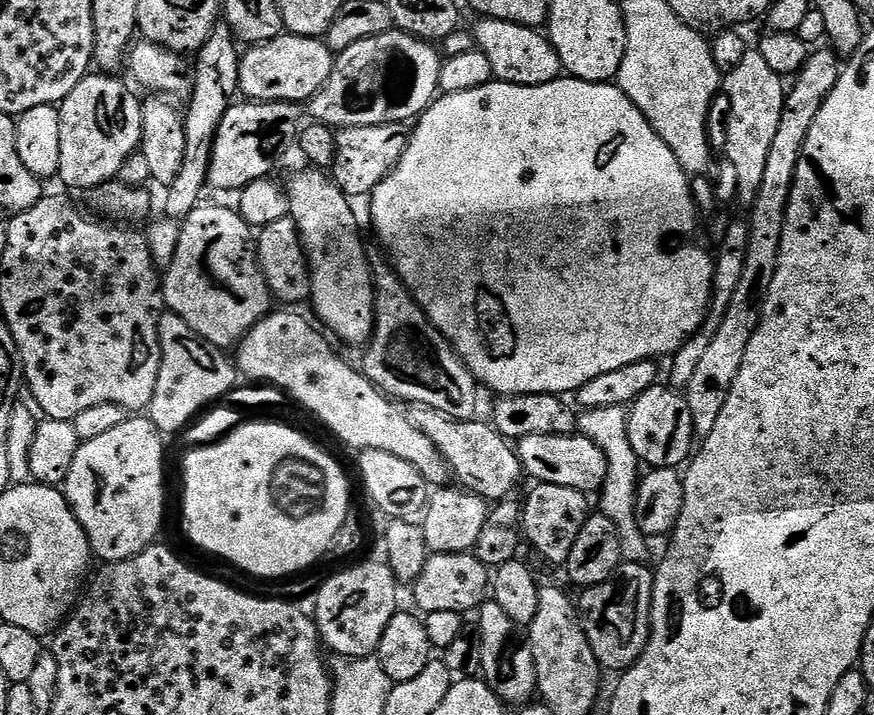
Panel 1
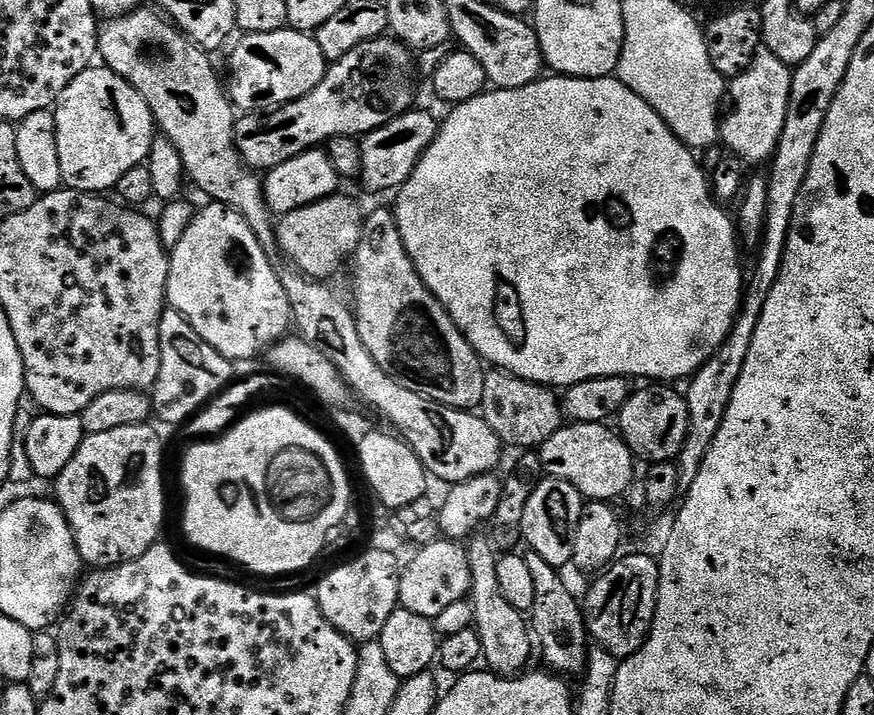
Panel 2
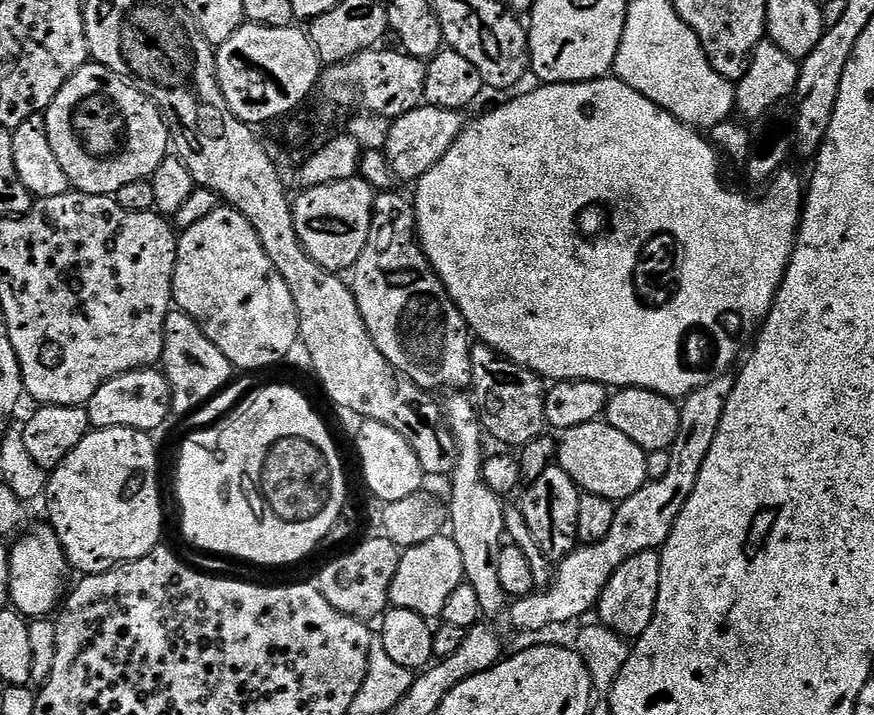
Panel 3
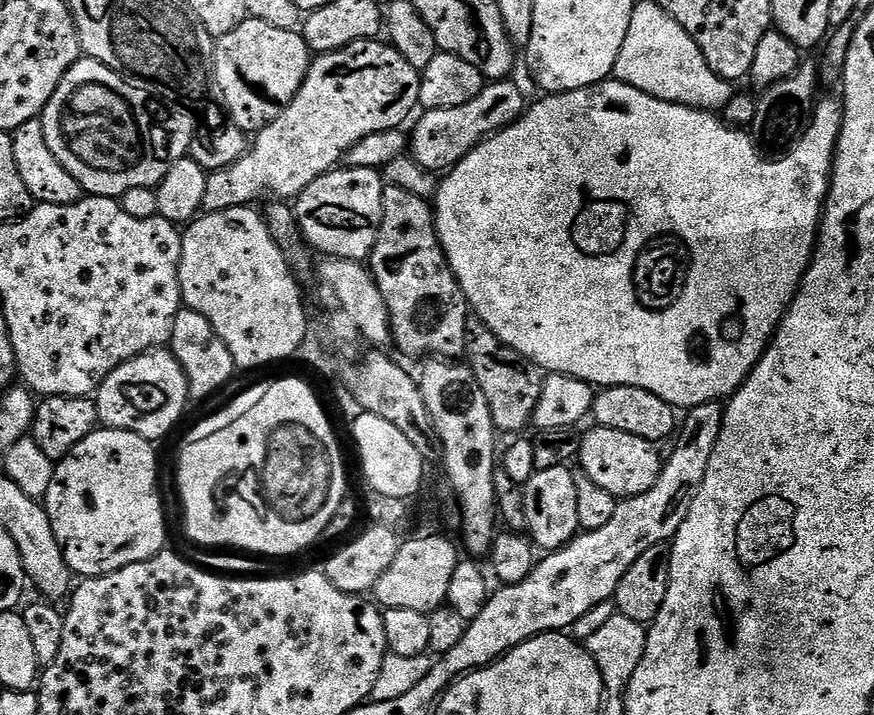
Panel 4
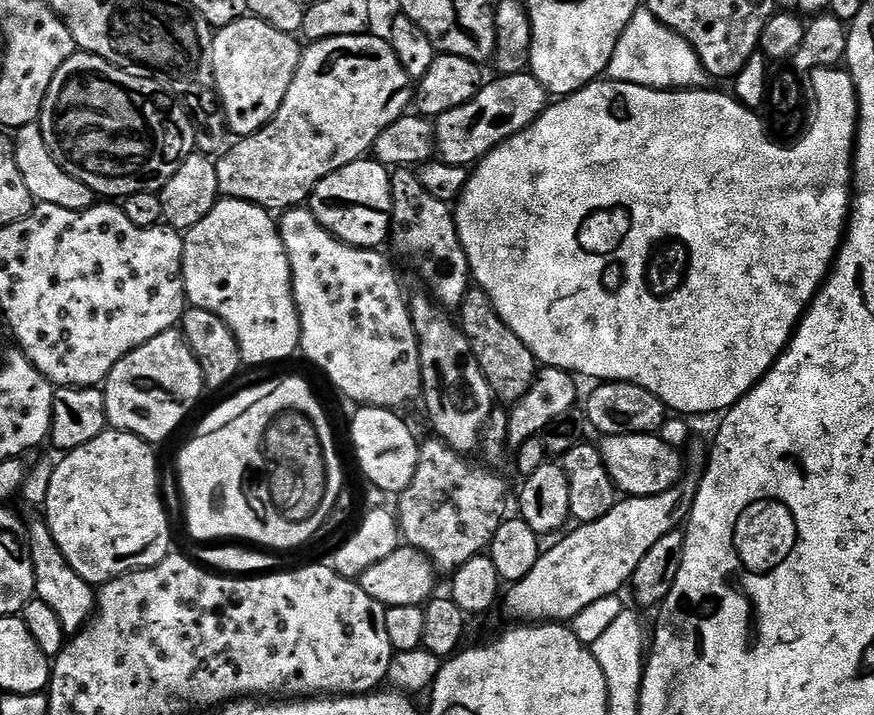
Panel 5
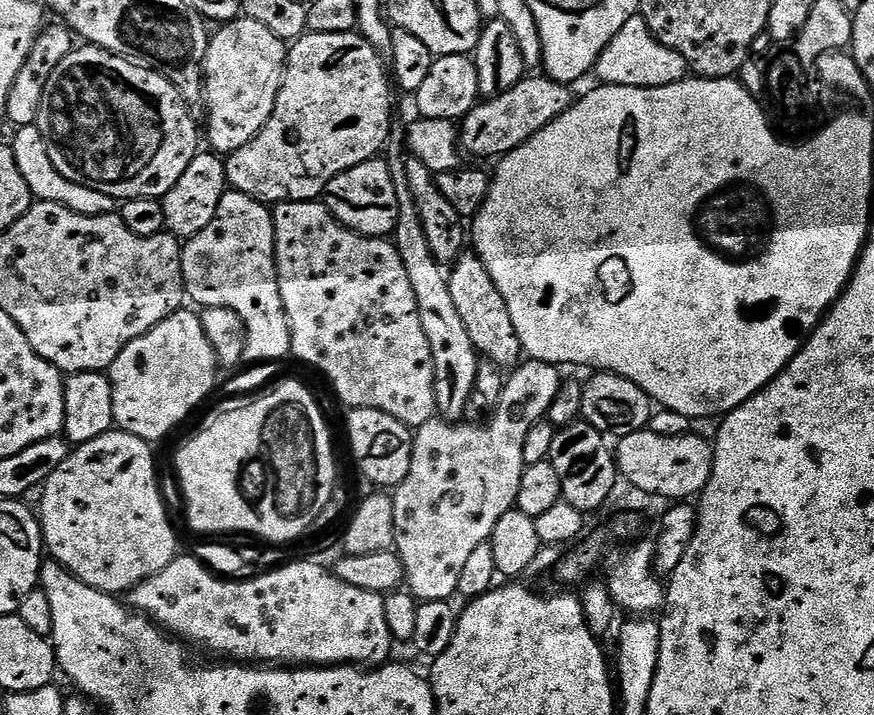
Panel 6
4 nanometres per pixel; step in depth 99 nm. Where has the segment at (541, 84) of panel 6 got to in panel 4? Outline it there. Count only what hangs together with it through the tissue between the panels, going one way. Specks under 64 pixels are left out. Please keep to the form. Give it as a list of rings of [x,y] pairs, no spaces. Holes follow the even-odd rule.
[[[511,79],[485,83],[484,89],[466,106],[450,110],[427,110],[424,117],[410,132],[410,156],[420,168],[435,174],[444,174],[452,169],[470,150],[474,150],[495,132],[508,128],[526,111],[524,96]]]

